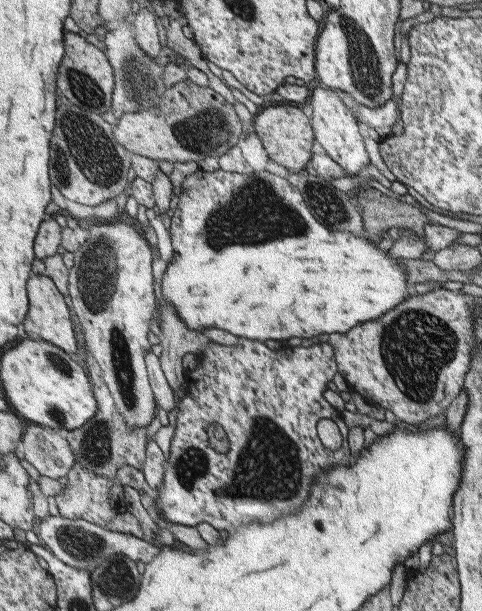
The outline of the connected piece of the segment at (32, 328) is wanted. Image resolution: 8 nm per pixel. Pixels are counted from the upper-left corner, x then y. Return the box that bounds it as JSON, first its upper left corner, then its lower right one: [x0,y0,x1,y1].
[24,274,79,353]

